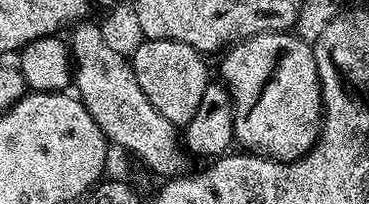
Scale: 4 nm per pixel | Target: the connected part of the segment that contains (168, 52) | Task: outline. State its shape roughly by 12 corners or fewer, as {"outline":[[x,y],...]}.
{"outline":[[144,40],[129,60],[145,99],[185,127],[209,83],[204,54]]}

